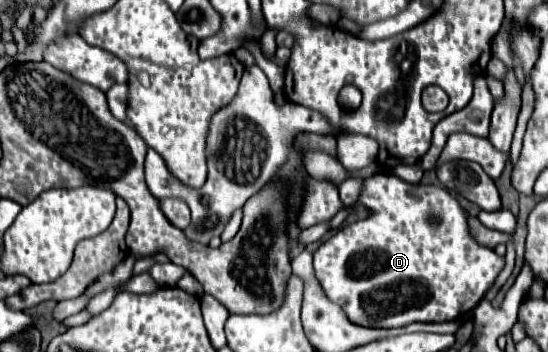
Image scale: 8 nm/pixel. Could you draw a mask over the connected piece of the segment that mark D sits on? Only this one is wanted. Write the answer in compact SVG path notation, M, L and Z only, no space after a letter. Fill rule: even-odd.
M376 174L364 182L360 204L370 208L372 216L338 230L314 252L314 274L324 294L334 304L340 304L352 324L368 328L402 328L412 322L456 320L478 306L506 264L504 256L498 256L494 250L476 242L470 234L466 212L462 212L460 204L444 188L416 186L392 174ZM430 214L438 214L440 224L428 224Z

